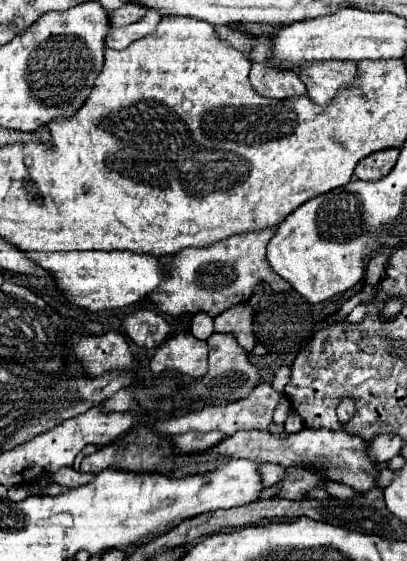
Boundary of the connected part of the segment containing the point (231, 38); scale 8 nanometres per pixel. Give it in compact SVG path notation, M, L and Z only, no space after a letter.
M215 26L217 34L227 40L235 50L239 50L245 58L249 58L249 50L253 46L253 38L251 34L245 34L245 32L237 32L237 30L231 30L229 26Z

